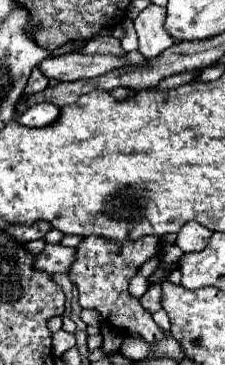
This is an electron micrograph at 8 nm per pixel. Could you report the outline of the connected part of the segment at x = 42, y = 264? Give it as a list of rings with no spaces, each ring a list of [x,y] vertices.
[[[46,245],[40,255],[34,259],[34,269],[44,271],[48,275],[54,273],[66,273],[68,265],[72,265],[74,249],[72,247],[62,247],[62,245]]]

